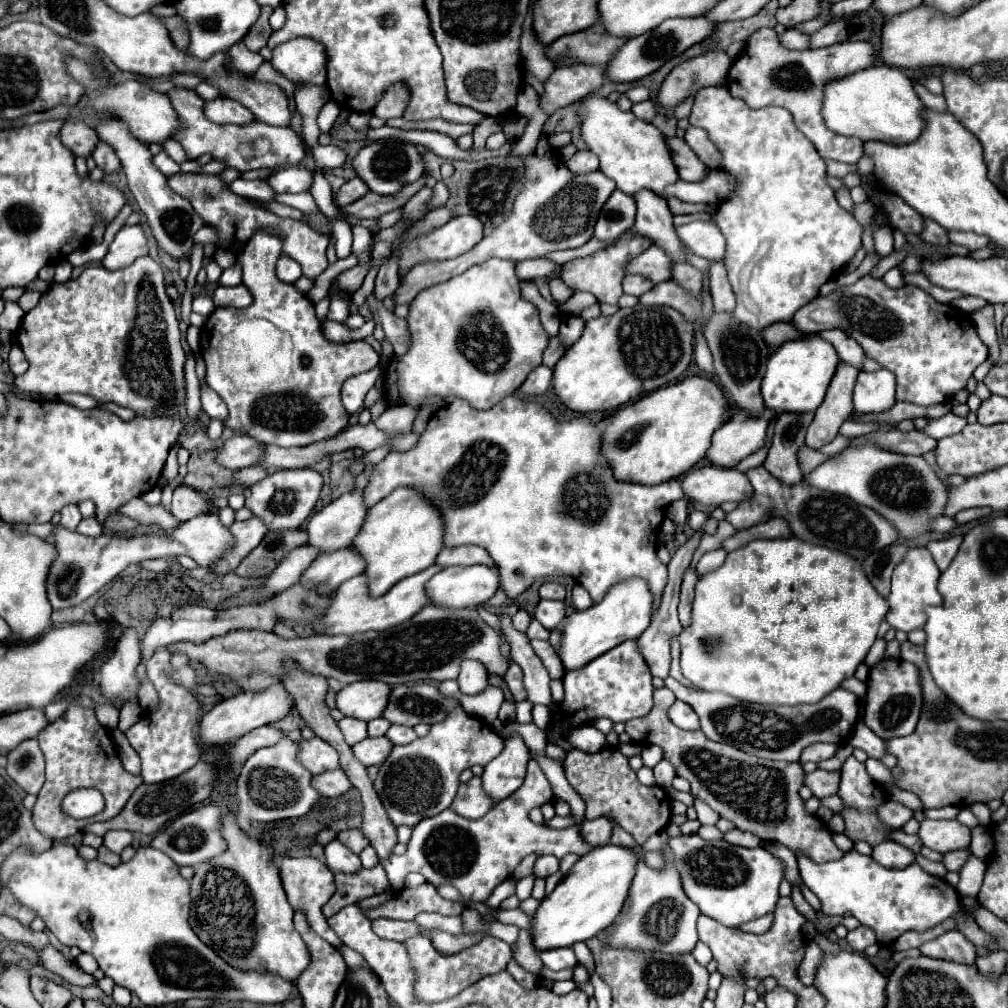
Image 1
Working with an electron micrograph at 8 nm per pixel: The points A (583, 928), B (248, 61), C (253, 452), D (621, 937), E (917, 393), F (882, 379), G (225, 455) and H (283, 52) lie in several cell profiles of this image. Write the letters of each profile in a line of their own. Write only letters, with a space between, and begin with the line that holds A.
A
B
C G
D
E
F
H

